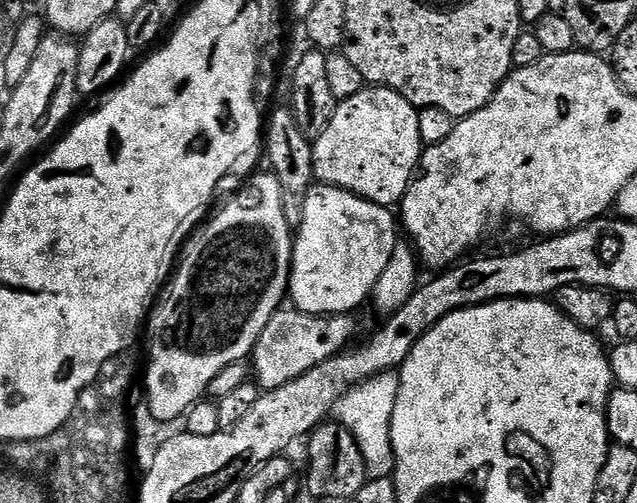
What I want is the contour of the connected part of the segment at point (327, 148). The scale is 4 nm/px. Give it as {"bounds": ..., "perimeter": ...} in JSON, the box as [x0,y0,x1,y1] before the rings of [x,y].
{"bounds":[313,86,425,205],"perimeter":[[[363,86],[348,100],[340,99],[329,126],[313,140],[316,181],[343,188],[374,204],[398,205],[425,151],[419,116],[420,109],[388,88]]]}

